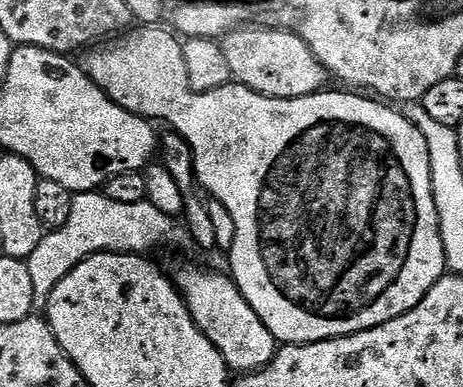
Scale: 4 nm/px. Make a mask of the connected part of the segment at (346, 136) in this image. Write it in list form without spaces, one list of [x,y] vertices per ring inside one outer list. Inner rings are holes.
[[[142,24],[137,27],[139,30],[134,28],[101,44],[95,44],[81,55],[80,65],[83,72],[120,108],[137,114],[140,118],[157,120],[159,123],[167,122],[170,125],[167,127],[172,128],[173,133],[179,134],[190,146],[190,151],[194,154],[197,185],[201,189],[203,186],[210,198],[220,200],[220,204],[228,208],[232,221],[236,224],[236,240],[228,252],[229,277],[233,278],[244,300],[248,300],[256,316],[260,316],[260,320],[266,325],[268,332],[272,332],[275,340],[282,344],[297,344],[343,338],[349,334],[364,332],[368,328],[376,328],[380,324],[388,324],[388,320],[396,320],[396,316],[404,316],[404,312],[416,308],[416,304],[424,300],[432,284],[436,284],[443,274],[447,273],[447,269],[444,240],[440,236],[430,175],[428,144],[424,144],[424,136],[420,136],[418,129],[403,116],[401,109],[358,92],[319,92],[303,98],[269,98],[257,94],[247,86],[231,84],[216,88],[212,92],[197,94],[188,84],[188,76],[184,72],[178,71],[177,74],[176,71],[170,70],[171,31],[161,30],[160,27],[158,24]]]

